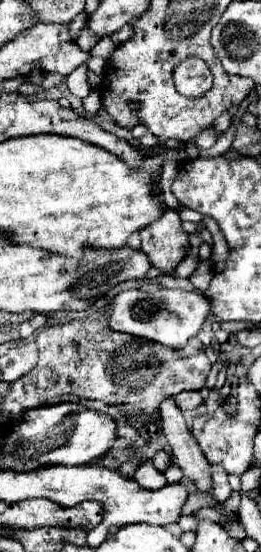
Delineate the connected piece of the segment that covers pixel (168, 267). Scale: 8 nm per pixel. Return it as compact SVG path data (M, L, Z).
M166 207L164 215L158 221L154 221L154 225L148 225L146 229L140 231L140 237L142 237L142 251L150 257L150 265L156 267L162 275L174 275L178 263L186 257L186 249L190 247L188 233L182 229L178 213Z

